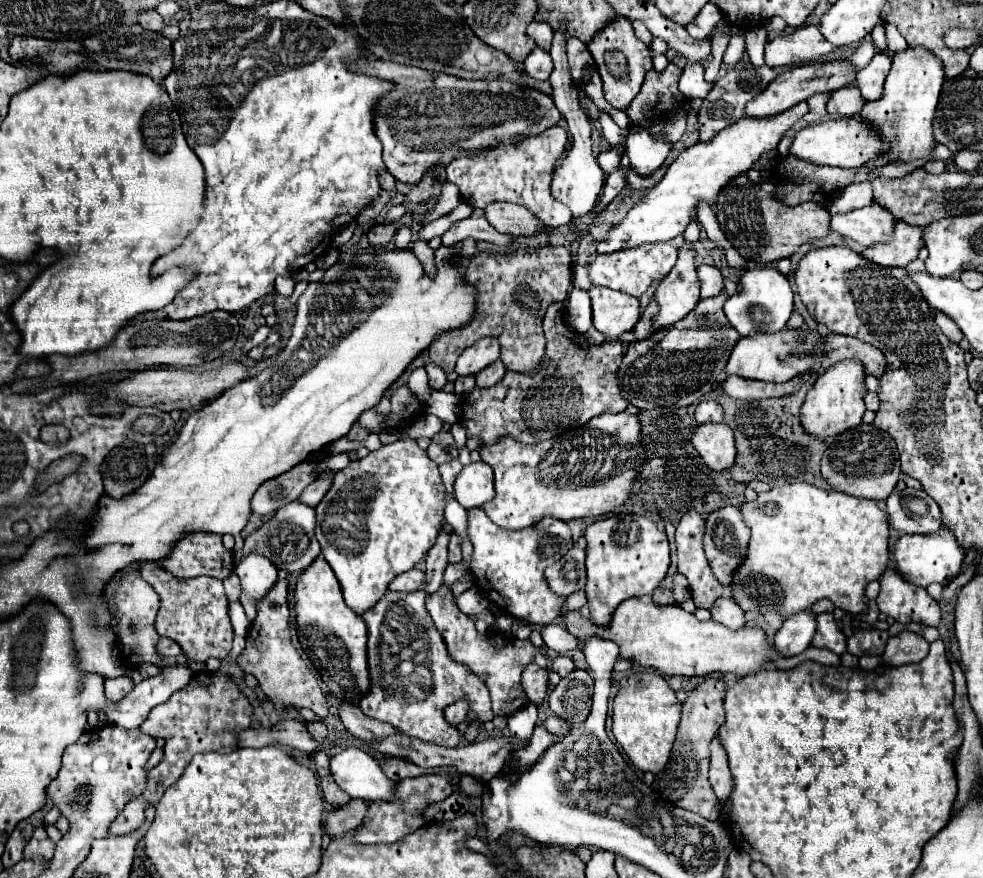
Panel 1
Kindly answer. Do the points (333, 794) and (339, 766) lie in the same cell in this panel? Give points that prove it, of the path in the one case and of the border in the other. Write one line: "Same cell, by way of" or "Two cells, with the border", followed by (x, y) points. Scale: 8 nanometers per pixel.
Two cells, with the border (330, 768), (336, 784), (343, 788), (344, 792), (347, 792), (351, 798)

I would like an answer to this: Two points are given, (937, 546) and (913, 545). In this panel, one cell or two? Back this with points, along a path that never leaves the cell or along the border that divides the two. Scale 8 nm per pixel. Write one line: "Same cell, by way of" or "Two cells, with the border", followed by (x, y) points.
Same cell, by way of (924, 550)

